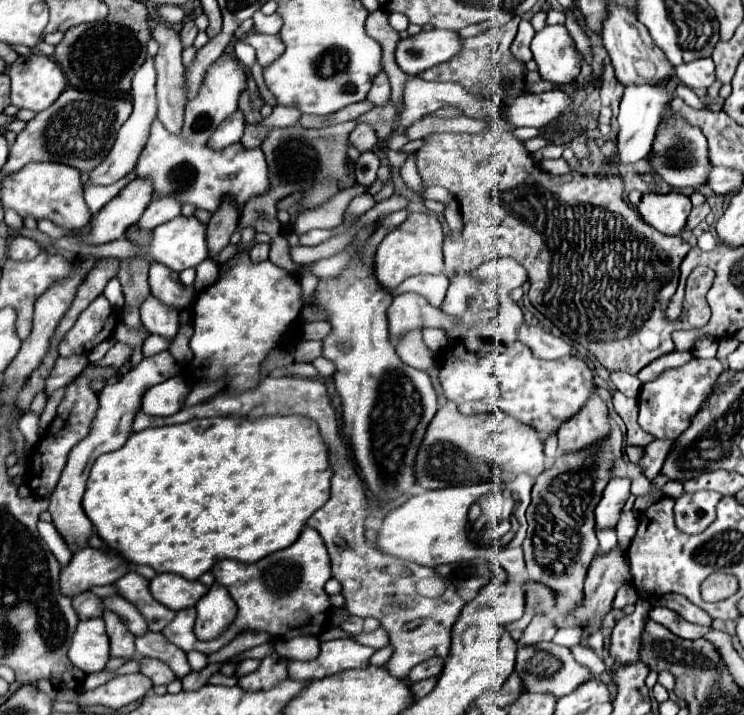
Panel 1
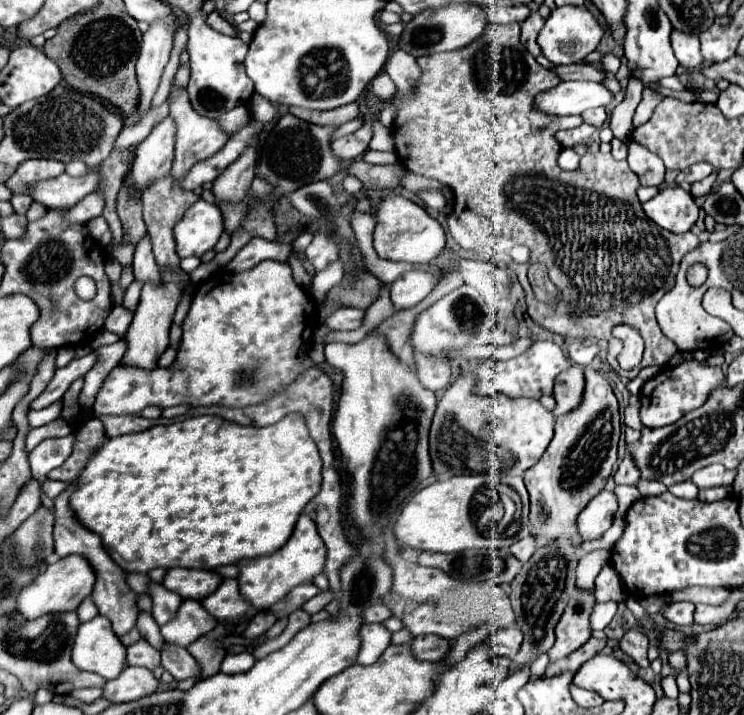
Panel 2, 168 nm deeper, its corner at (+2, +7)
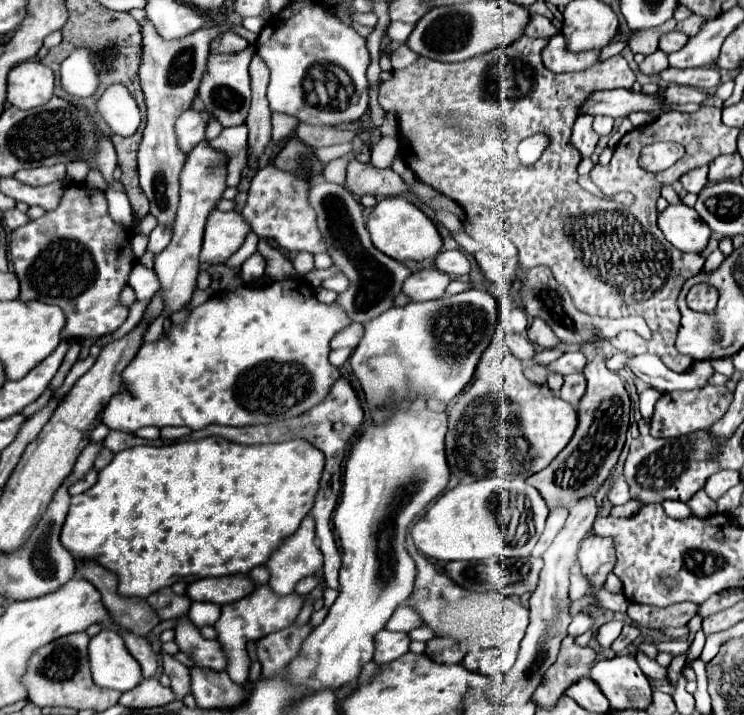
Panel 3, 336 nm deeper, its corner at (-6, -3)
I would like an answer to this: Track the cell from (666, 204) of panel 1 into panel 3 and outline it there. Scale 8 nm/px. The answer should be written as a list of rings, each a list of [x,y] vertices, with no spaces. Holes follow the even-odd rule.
[[[684,202],[668,206],[658,214],[658,228],[670,244],[682,252],[702,252],[710,238],[710,228],[700,220],[698,212]]]

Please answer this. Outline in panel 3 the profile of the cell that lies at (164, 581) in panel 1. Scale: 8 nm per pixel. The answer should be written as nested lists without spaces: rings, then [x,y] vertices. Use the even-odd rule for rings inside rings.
[[[236,574],[224,578],[202,578],[188,584],[186,596],[192,602],[212,602],[222,606],[240,600],[242,596],[248,596],[248,592],[252,592],[254,586],[256,584],[248,578],[248,574]]]

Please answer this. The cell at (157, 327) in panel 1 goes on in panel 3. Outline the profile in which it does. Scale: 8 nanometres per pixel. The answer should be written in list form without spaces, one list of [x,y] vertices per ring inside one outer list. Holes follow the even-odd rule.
[[[156,226],[156,228],[152,230],[150,238],[148,238],[148,252],[152,252],[154,256],[158,256],[158,254],[168,246],[170,238],[172,238],[172,232],[168,232],[168,230],[162,228],[162,226]]]

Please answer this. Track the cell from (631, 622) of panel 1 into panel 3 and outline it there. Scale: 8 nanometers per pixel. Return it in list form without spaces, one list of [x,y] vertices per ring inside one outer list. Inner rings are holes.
[[[638,652],[638,654],[636,654],[636,660],[638,660],[642,672],[644,672],[648,678],[652,678],[652,680],[662,680],[662,678],[666,678],[666,668],[662,668],[656,660],[648,658],[644,652]]]

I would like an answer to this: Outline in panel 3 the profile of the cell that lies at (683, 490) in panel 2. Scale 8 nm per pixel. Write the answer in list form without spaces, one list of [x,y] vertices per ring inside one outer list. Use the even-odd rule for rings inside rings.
[[[704,490],[696,492],[696,496],[692,496],[692,500],[688,500],[686,504],[688,504],[688,508],[692,510],[694,516],[706,518],[706,516],[716,514],[716,502]]]

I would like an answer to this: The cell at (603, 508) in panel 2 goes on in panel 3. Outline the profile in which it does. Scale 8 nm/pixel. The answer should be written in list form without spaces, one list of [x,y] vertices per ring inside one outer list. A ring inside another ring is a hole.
[[[588,534],[582,540],[578,562],[582,566],[582,572],[594,582],[594,588],[602,588],[606,576],[612,572],[616,562],[612,540]]]

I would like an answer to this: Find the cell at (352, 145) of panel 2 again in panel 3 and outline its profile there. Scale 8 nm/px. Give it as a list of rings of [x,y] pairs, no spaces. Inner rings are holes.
[[[350,152],[350,154],[342,156],[342,158],[336,158],[336,160],[328,162],[328,164],[326,164],[326,168],[324,168],[324,172],[322,172],[322,174],[324,174],[324,178],[326,178],[328,182],[334,182],[334,184],[344,184],[348,162],[350,162],[350,160],[354,160],[354,158],[356,158],[356,154],[354,154],[354,152]]]

